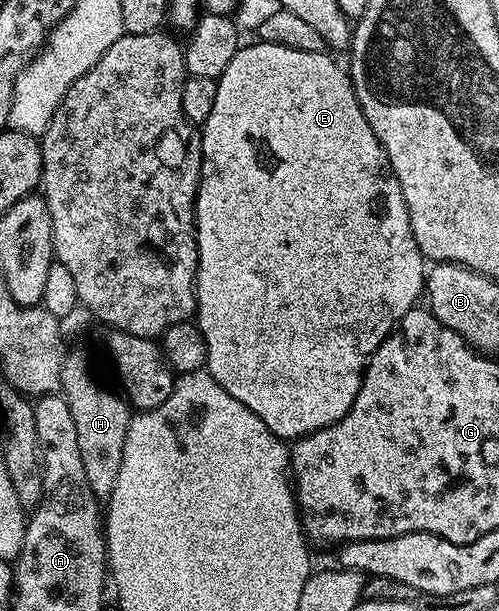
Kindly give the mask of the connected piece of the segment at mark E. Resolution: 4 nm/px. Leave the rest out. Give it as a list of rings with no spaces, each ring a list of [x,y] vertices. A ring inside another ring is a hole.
[[[253,41],[253,46],[241,45],[240,51],[226,64],[226,72],[216,79],[214,108],[202,123],[200,147],[200,187],[196,189],[196,313],[194,321],[202,332],[208,357],[209,374],[234,396],[274,436],[282,440],[304,438],[316,430],[333,426],[350,412],[354,396],[364,379],[364,371],[377,348],[396,329],[396,323],[421,301],[426,290],[426,259],[420,253],[410,228],[410,216],[402,188],[388,162],[386,152],[370,128],[370,120],[358,104],[349,71],[335,62],[331,53],[299,51],[282,44]]]

